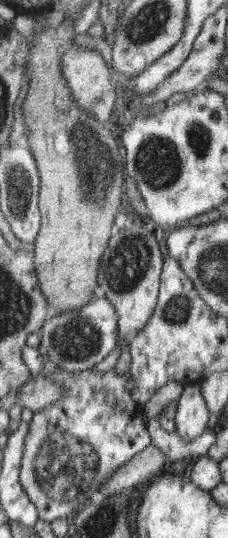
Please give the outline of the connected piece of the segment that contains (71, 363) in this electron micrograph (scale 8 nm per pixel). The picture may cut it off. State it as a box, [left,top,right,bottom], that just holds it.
[40,291,117,372]

